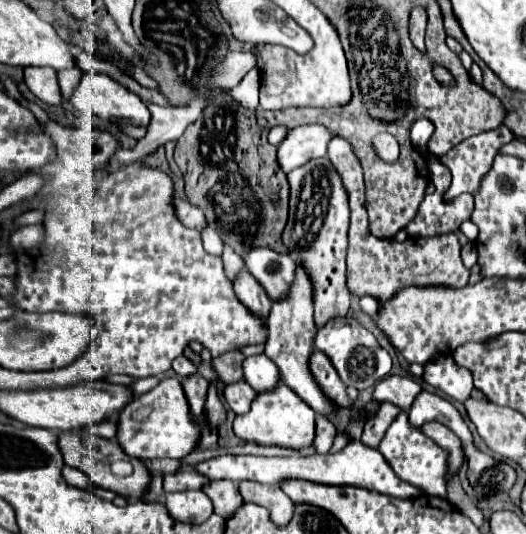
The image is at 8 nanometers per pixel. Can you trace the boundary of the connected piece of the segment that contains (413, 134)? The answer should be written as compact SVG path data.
M425 117L417 119L417 121L411 125L411 129L409 129L409 137L411 137L413 147L415 147L417 151L425 153L425 149L427 149L427 141L429 141L431 133L433 133L433 125L431 125L431 121L427 121Z

